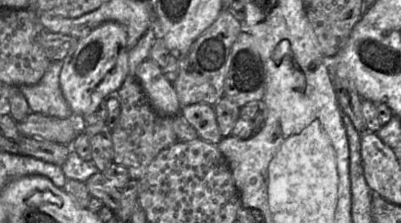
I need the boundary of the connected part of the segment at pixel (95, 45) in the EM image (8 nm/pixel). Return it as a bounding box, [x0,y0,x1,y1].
[59,22,129,117]

